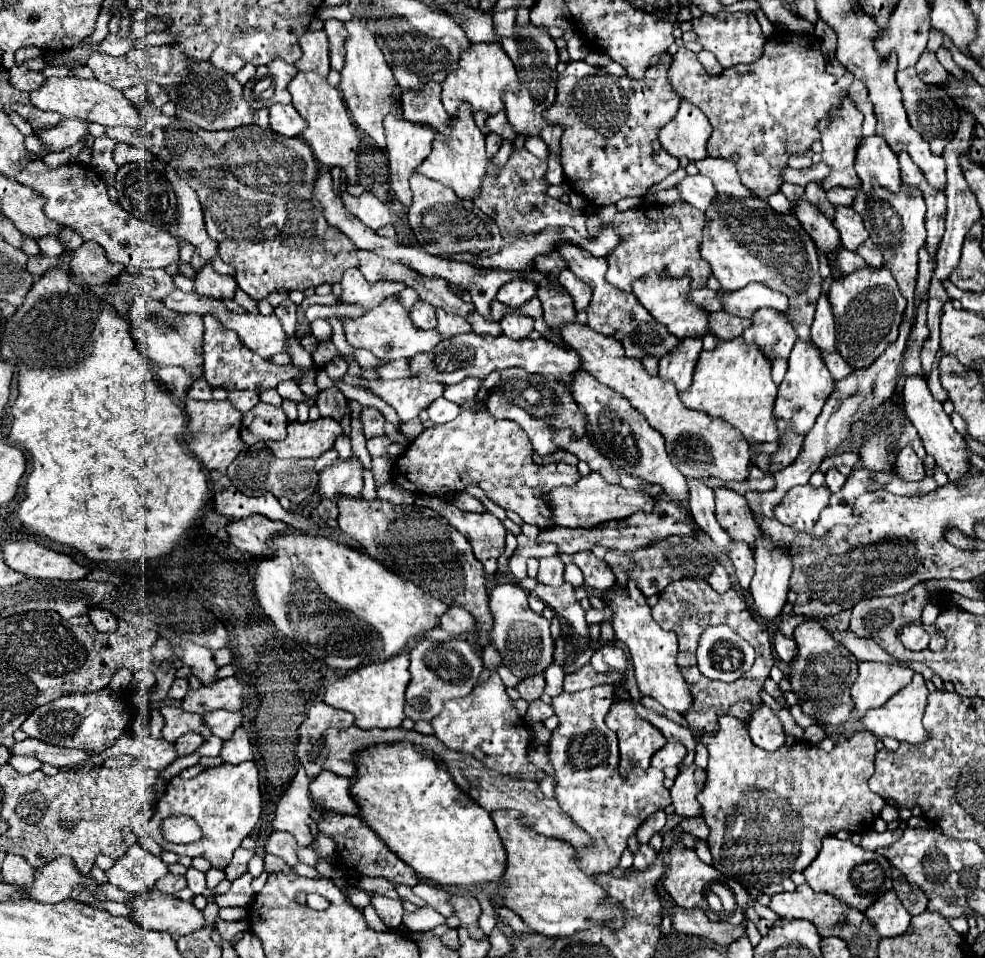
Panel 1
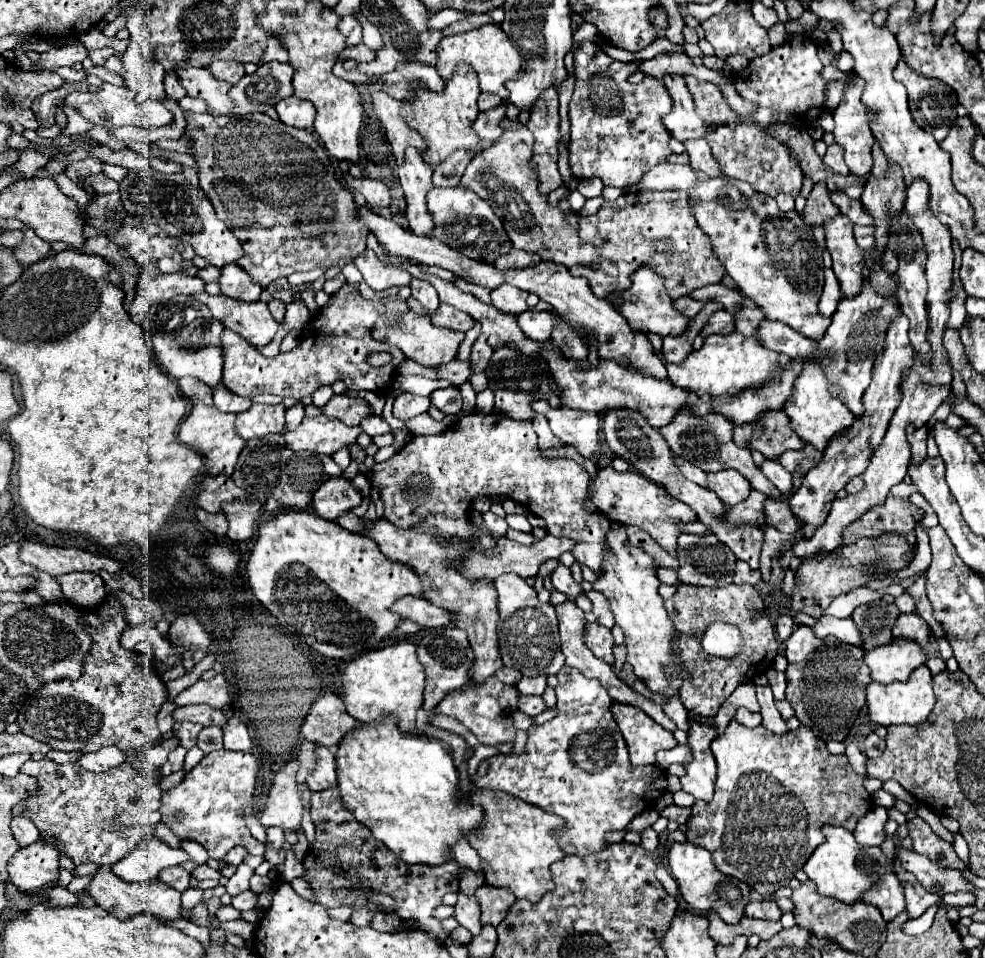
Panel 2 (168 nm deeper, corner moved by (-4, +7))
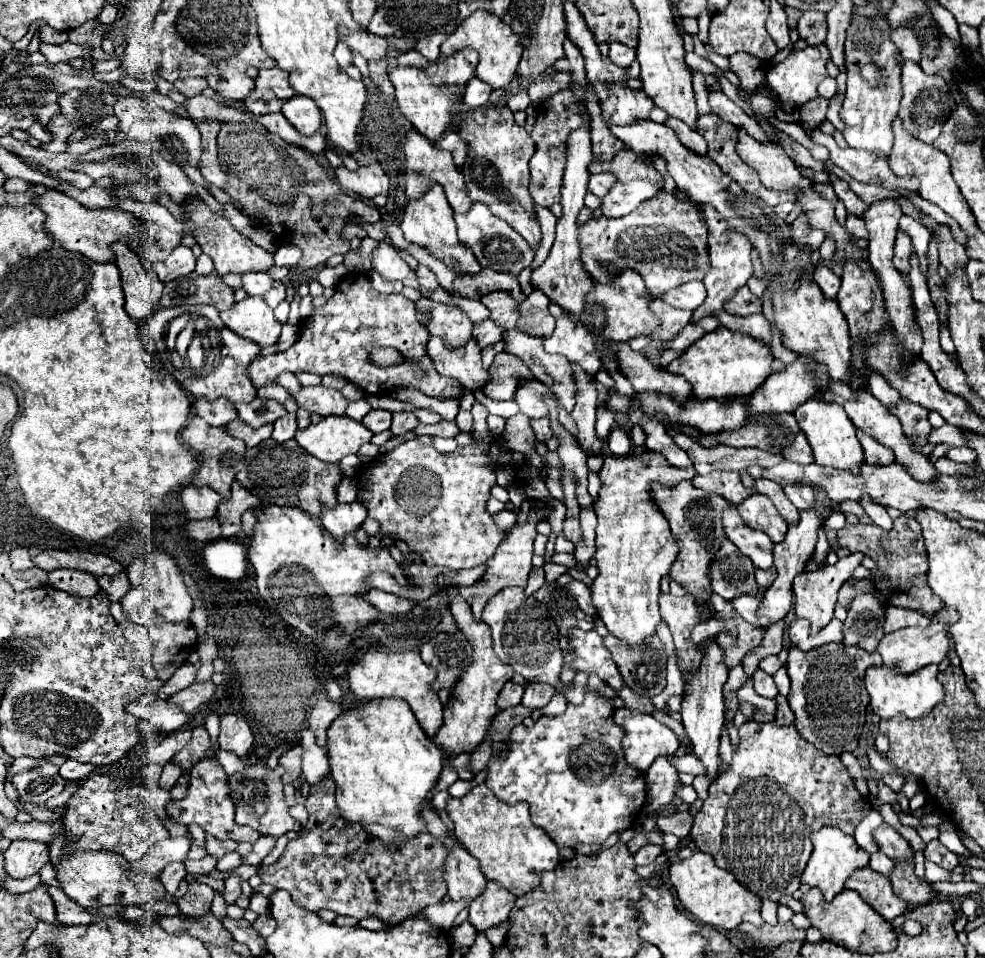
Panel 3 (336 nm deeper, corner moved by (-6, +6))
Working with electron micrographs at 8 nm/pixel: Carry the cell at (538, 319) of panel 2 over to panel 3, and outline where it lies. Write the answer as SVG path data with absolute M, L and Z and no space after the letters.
M568 315L556 319L552 335L542 337L542 343L546 353L560 353L568 357L568 361L584 367L584 371L588 371L590 375L594 375L602 367L600 357L594 351L592 333L582 323L574 323Z

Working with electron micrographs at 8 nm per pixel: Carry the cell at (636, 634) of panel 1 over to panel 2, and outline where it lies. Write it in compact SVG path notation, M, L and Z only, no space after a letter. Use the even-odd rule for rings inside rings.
M610 520L610 532L606 534L606 550L604 550L602 570L598 572L598 580L592 584L592 588L606 596L610 612L614 616L614 622L624 632L626 650L628 650L626 662L634 668L634 674L640 676L642 680L646 680L646 684L652 692L672 696L678 692L678 688L682 684L682 680L678 676L682 672L682 668L680 668L682 664L672 654L670 642L674 638L672 636L674 626L668 620L668 614L664 610L664 600L658 594L660 580L656 578L656 570L658 570L658 564L654 562L654 558L650 558L642 548L632 546L628 542L626 528L620 526L618 522ZM662 666L666 666L670 680L666 680Z

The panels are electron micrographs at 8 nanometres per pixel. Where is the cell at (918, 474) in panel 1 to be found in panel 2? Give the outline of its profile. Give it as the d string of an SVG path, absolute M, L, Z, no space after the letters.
M928 426L922 428L908 428L908 444L912 450L912 460L922 462L926 458L926 436L928 436Z

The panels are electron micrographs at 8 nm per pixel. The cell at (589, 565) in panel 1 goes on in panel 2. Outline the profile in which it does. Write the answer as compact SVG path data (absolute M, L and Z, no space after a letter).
M492 414L494 424L472 424L472 428L448 428L438 436L416 436L400 452L396 452L386 462L374 464L372 468L372 486L378 490L384 502L384 518L398 528L418 528L426 534L432 534L438 544L448 546L452 538L464 540L468 544L480 544L490 550L496 546L496 540L488 534L478 534L476 526L468 524L474 496L506 496L520 504L526 504L532 514L540 516L548 524L552 536L566 536L574 540L576 560L582 566L600 572L604 560L604 536L610 530L606 516L600 512L586 512L586 470L574 460L544 460L536 446L536 436L530 420L514 420L504 414Z

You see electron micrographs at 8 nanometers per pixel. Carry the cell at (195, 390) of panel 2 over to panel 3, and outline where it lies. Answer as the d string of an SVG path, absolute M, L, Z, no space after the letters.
M198 397L196 403L196 415L200 415L210 425L228 425L232 419L236 419L236 409L226 399L218 397L216 401L208 401L206 397Z

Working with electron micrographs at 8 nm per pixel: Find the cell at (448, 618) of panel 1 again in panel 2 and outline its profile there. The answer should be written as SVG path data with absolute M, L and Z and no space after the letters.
M406 596L406 598L400 598L392 604L392 610L402 616L404 620L410 620L422 628L436 628L436 626L450 626L452 624L452 616L430 604L428 600L424 598L414 598L414 596Z

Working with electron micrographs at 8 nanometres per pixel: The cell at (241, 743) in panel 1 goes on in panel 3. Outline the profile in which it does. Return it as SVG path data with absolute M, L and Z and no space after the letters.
M222 715L220 717L220 737L218 743L222 749L234 751L238 757L246 757L252 747L252 731L244 719L236 715Z

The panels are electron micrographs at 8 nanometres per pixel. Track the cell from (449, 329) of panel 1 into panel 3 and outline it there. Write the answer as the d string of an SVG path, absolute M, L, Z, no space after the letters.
M422 297L416 301L416 313L422 319L422 323L428 327L432 335L440 335L446 345L460 347L464 345L472 335L472 321L468 315L448 303L436 303L432 299Z

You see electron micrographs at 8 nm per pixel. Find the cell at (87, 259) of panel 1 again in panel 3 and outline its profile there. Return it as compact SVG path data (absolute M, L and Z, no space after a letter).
M126 243L112 245L114 263L122 275L122 289L126 299L126 313L136 321L146 321L158 307L162 295L162 281L154 271L146 271L132 249Z

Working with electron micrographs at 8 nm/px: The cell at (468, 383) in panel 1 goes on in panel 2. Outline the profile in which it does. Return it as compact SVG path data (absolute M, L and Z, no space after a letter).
M480 334L476 338L476 342L472 344L472 352L470 352L470 360L474 360L474 372L484 372L488 362L490 362L490 356L492 356L492 348L488 346L486 342L488 338L484 334Z

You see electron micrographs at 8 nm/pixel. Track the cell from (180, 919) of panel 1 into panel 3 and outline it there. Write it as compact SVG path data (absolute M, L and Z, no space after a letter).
M104 849L102 851L84 851L84 853L76 853L76 855L62 855L62 863L56 867L56 879L62 883L64 893L86 909L104 907L104 905L144 905L148 901L166 899L166 891L158 879L146 877L146 875L144 877L132 877L130 869L128 869L128 861L120 853L104 851Z

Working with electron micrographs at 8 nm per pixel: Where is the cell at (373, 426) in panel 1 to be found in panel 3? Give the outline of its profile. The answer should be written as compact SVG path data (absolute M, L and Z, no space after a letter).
M302 387L302 391L296 397L296 403L302 405L310 413L318 413L322 417L336 415L342 417L346 415L346 407L350 401L342 397L340 391L336 389L326 389L326 387Z

